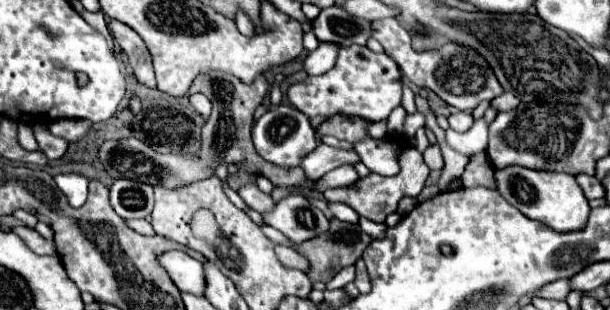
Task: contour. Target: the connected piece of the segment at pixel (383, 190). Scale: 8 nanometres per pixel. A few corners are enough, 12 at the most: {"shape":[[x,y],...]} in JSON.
{"shape":[[401,146],[399,174],[369,172],[351,186],[323,192],[359,216],[385,222],[403,196],[429,176],[419,150]]}

